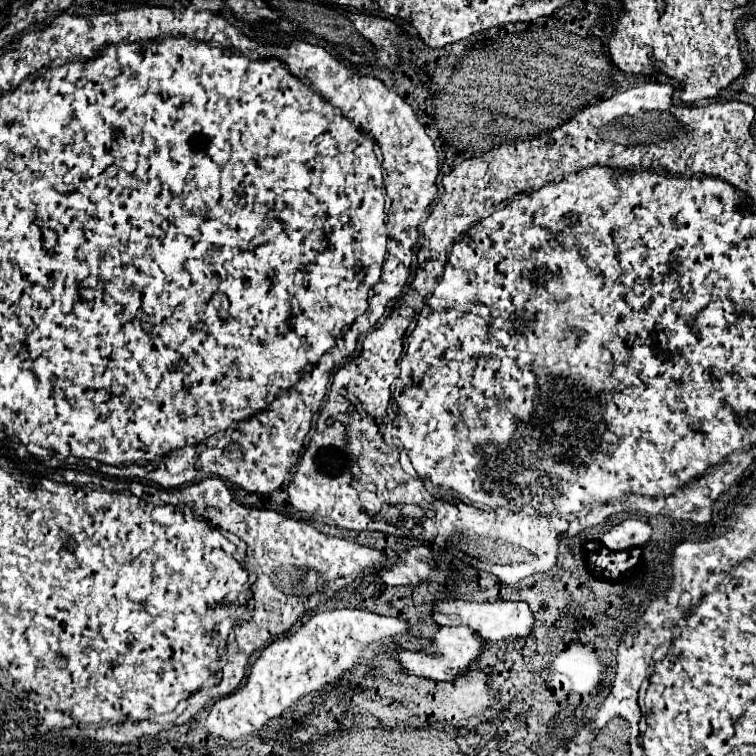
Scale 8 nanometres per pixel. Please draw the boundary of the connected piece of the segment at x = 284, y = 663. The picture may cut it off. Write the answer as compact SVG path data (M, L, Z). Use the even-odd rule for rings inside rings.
M336 609L316 613L294 635L270 643L250 669L248 683L222 697L212 707L206 729L214 737L242 739L256 733L266 721L278 717L302 695L334 683L344 669L358 663L362 651L380 639L408 633L408 623L359 609Z

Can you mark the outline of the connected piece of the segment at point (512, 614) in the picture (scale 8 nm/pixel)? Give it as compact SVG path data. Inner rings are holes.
M438 599L434 601L432 619L436 625L466 625L476 635L486 641L500 641L500 639L516 639L526 637L534 627L534 615L526 603L510 603L510 601L494 601L494 603L470 603L462 599Z

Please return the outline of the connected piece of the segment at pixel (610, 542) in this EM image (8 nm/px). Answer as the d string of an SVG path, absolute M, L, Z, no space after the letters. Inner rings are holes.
M626 519L614 527L610 527L606 533L600 535L600 541L612 549L612 551L622 551L622 549L632 549L644 545L652 535L652 527L640 519Z

